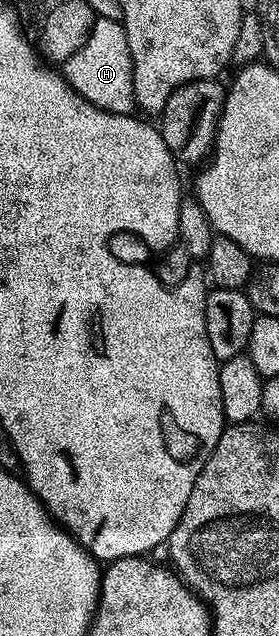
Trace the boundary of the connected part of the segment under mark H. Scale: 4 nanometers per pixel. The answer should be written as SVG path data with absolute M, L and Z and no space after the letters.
M95 18L88 41L68 57L64 74L66 84L92 105L117 115L129 115L135 110L134 62L128 49L126 31L119 20Z

